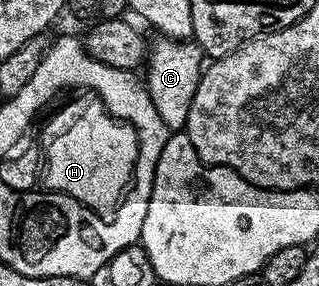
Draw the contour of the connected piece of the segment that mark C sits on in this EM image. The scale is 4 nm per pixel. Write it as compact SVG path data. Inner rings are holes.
M158 38L148 48L148 59L144 65L144 83L152 98L152 106L156 106L156 114L164 118L167 128L171 130L185 129L188 122L188 110L192 106L192 98L196 94L196 86L204 71L204 53L197 44L190 40L172 40Z

